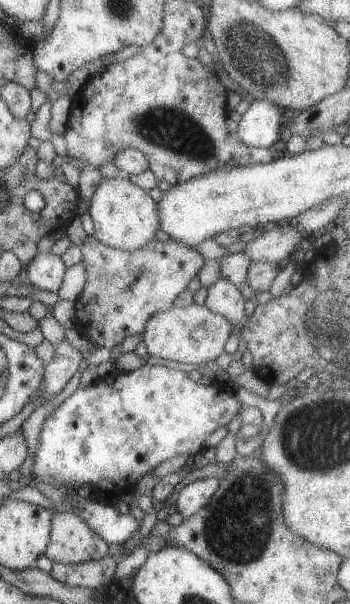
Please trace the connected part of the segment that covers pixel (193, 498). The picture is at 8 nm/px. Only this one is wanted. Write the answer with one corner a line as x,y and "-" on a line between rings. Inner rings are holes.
215,477
189,482
180,489
178,498
175,499
176,512
183,520
193,515
209,501
217,486
218,479

